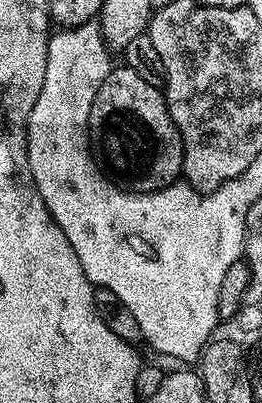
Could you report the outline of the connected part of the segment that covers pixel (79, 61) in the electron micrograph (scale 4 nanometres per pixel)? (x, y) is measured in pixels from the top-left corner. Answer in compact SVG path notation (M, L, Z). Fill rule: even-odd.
M97 22L81 23L78 27L58 29L51 34L48 45L48 61L44 69L44 85L40 89L40 97L36 97L36 105L32 105L32 113L28 117L28 125L26 126L26 152L30 158L30 172L44 205L52 213L56 225L60 225L60 229L64 229L64 237L68 237L68 245L72 245L72 249L76 249L76 257L80 257L80 269L84 269L88 281L93 283L95 288L113 293L126 306L128 313L132 313L132 317L136 317L136 325L140 325L140 333L145 346L150 346L152 350L159 351L160 354L167 355L170 359L183 359L186 362L183 364L190 365L193 364L190 363L193 359L195 362L201 356L211 335L214 334L214 328L220 322L218 317L220 285L224 281L224 273L228 273L231 265L243 258L246 245L246 219L222 219L222 215L202 215L202 207L198 205L199 192L191 190L186 185L165 187L159 191L132 192L123 189L117 182L108 178L107 172L100 166L92 146L90 114L92 113L92 105L96 101L96 93L100 93L100 85L104 85L104 81L112 69L110 56L112 56L112 51L107 46L106 39Z

